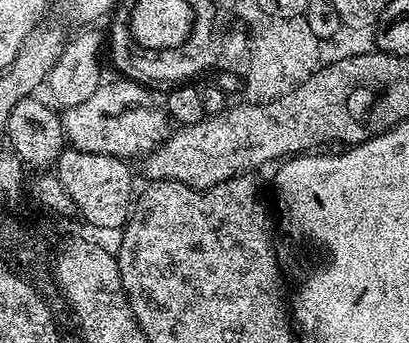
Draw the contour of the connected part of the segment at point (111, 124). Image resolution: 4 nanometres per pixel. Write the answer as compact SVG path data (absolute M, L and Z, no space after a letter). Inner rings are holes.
M122 76L114 78L114 82L102 81L101 86L95 88L95 92L91 92L91 97L83 100L83 104L70 106L60 115L61 127L65 129L68 145L75 150L106 154L126 160L134 160L133 158L139 157L140 154L148 156L165 141L171 126L170 119L160 105L157 107L153 103L154 95L148 89Z

